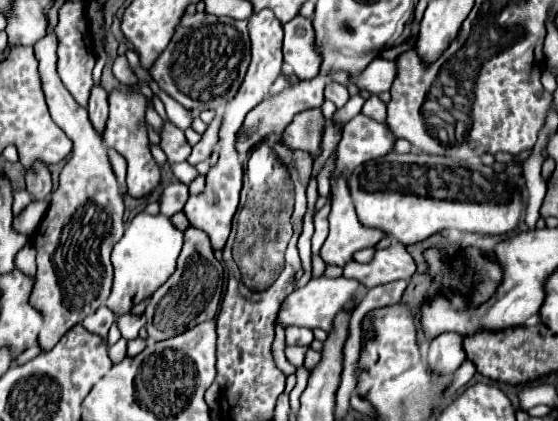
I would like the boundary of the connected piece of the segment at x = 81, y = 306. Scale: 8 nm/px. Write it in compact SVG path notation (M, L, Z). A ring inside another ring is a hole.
M53 31L47 33L33 45L33 50L39 61L39 77L51 119L73 141L73 157L63 167L59 189L51 195L51 207L31 237L37 249L37 275L31 303L45 317L45 325L39 333L39 345L49 351L73 325L81 323L107 301L113 283L113 265L109 257L113 245L123 237L125 229L123 197L109 165L103 139L91 127L87 109L75 103L55 71L57 35Z

